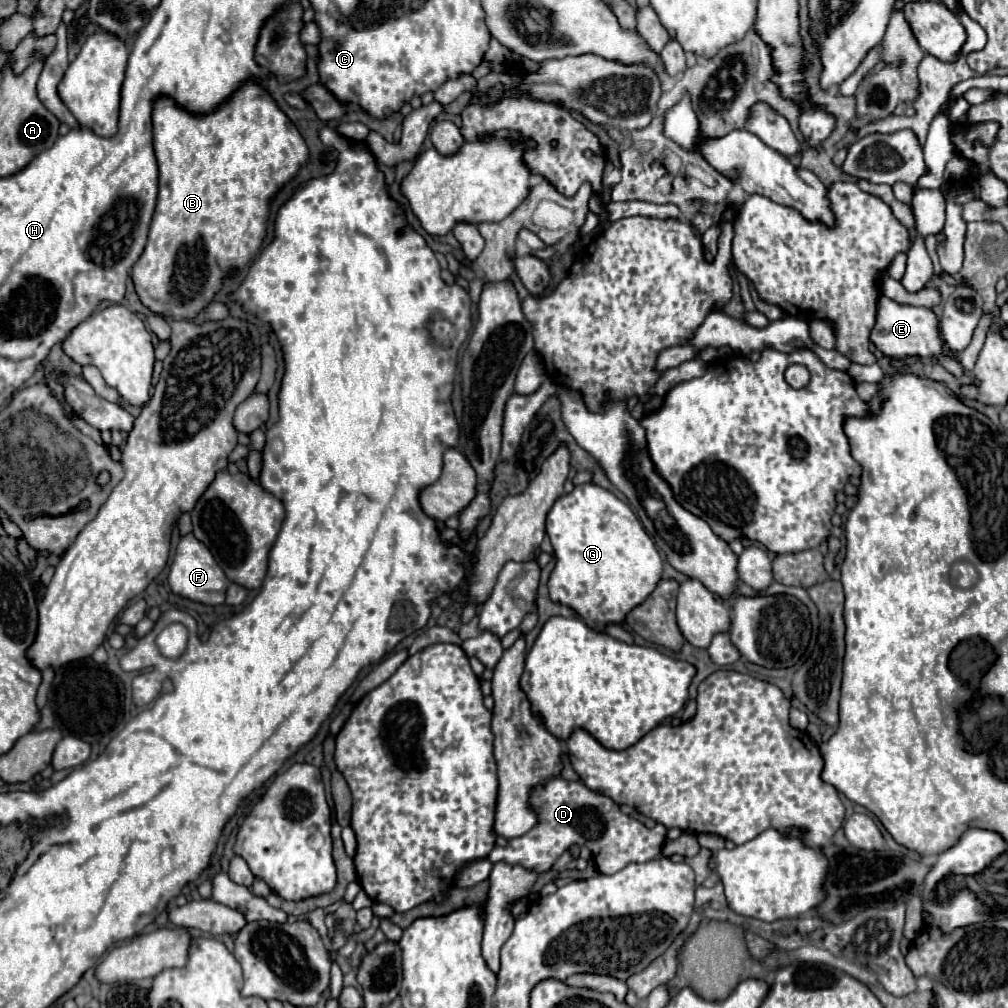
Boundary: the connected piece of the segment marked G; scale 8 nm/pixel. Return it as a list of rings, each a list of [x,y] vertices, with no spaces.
[[[595,483],[577,485],[571,493],[561,495],[555,501],[553,509],[547,515],[547,535],[557,557],[557,565],[549,577],[551,599],[573,607],[591,627],[599,631],[603,631],[603,625],[607,623],[621,623],[625,615],[637,603],[641,603],[641,599],[647,599],[651,595],[653,587],[661,579],[661,555],[653,539],[645,533],[637,515],[627,503]]]

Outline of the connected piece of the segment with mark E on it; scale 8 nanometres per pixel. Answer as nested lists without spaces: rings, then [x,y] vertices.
[[[881,295],[877,305],[877,323],[871,331],[871,341],[877,349],[881,349],[889,357],[931,357],[935,359],[943,369],[947,369],[955,377],[963,377],[965,369],[959,363],[957,357],[951,357],[945,353],[945,343],[939,333],[939,319],[933,309],[927,307],[905,307],[899,303],[893,303],[891,299],[885,299]]]

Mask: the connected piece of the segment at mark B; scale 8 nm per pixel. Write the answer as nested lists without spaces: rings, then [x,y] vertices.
[[[247,79],[227,101],[223,101],[215,111],[211,113],[191,113],[187,109],[183,109],[181,105],[177,105],[171,97],[167,95],[159,95],[153,101],[153,147],[155,147],[155,157],[159,163],[159,199],[157,199],[157,207],[155,207],[155,215],[151,221],[151,229],[149,229],[149,241],[147,247],[143,249],[141,257],[137,259],[137,263],[133,265],[131,277],[135,283],[135,291],[139,295],[139,299],[143,301],[143,305],[147,305],[153,313],[171,317],[171,319],[191,319],[195,317],[205,305],[209,305],[213,301],[213,295],[219,291],[221,281],[227,273],[231,273],[233,269],[241,269],[249,263],[249,259],[253,259],[253,255],[259,251],[261,241],[265,237],[265,229],[267,229],[267,217],[269,217],[269,201],[271,197],[291,179],[295,177],[295,173],[299,171],[299,167],[303,163],[307,163],[307,145],[301,137],[301,133],[297,131],[297,127],[291,123],[291,119],[277,107],[275,99],[269,95],[267,87],[263,87],[261,83],[257,83],[255,79]]]

